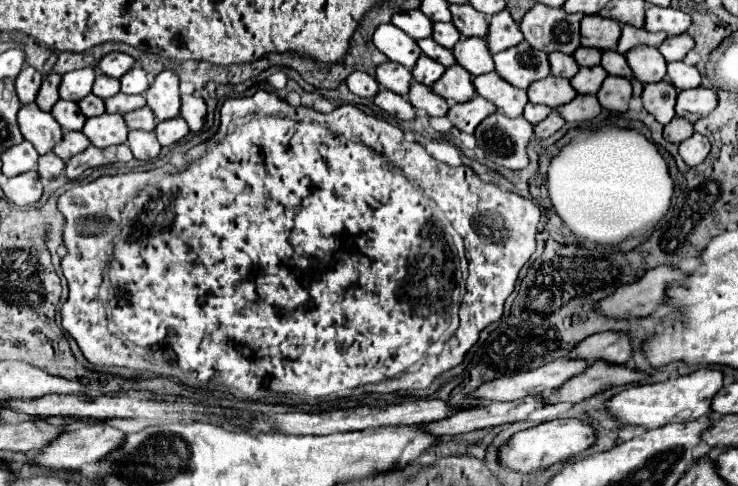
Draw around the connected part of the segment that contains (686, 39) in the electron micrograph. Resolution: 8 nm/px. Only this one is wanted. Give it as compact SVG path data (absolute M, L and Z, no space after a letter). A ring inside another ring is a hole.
M674 35L674 37L666 37L666 41L658 47L658 51L662 53L662 57L666 61L682 61L684 55L694 47L692 37L690 35Z

